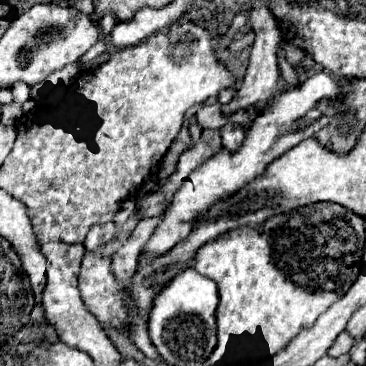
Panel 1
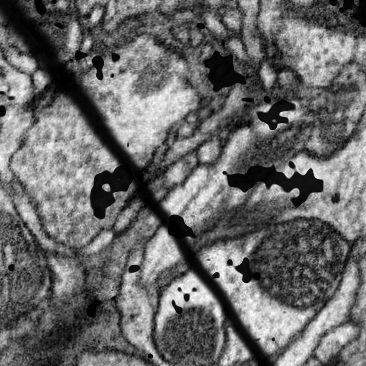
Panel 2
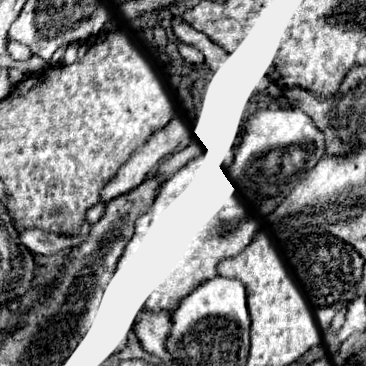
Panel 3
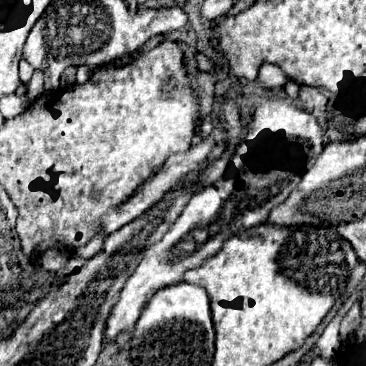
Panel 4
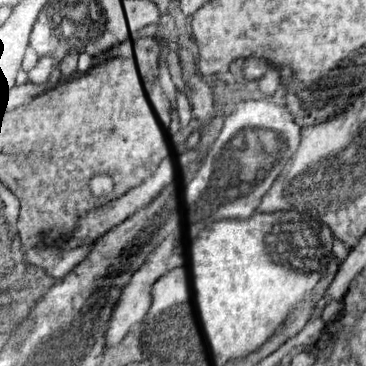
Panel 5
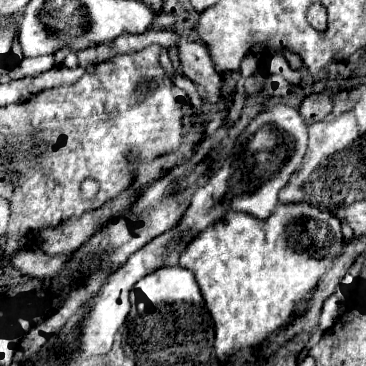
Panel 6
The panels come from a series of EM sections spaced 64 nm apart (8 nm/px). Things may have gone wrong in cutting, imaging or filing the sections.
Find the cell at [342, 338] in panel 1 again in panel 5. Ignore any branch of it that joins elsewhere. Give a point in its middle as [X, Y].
[300, 365]

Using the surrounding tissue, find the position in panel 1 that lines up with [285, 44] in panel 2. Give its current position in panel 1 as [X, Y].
[296, 30]

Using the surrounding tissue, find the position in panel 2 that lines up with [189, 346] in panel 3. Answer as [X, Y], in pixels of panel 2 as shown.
[165, 336]

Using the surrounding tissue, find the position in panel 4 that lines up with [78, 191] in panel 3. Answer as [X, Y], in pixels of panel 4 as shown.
[92, 215]

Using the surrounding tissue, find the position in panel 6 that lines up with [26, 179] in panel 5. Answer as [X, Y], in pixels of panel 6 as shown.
[18, 181]

